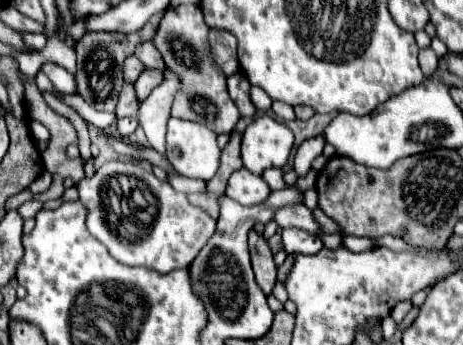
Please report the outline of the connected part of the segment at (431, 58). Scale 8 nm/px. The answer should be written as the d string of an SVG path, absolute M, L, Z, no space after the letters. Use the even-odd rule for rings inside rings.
M421 48L419 52L419 64L421 64L421 70L429 76L435 68L437 68L437 54L433 52L433 48Z

